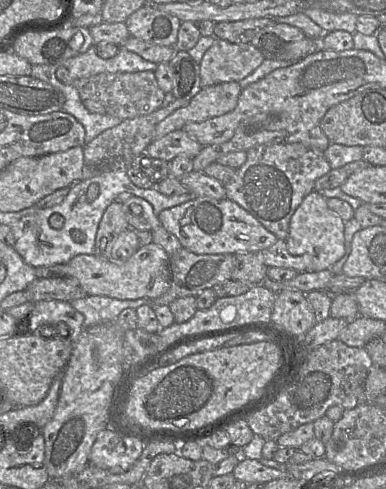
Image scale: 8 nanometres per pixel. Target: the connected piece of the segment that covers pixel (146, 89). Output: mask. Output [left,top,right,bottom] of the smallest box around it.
[56,66,166,120]

